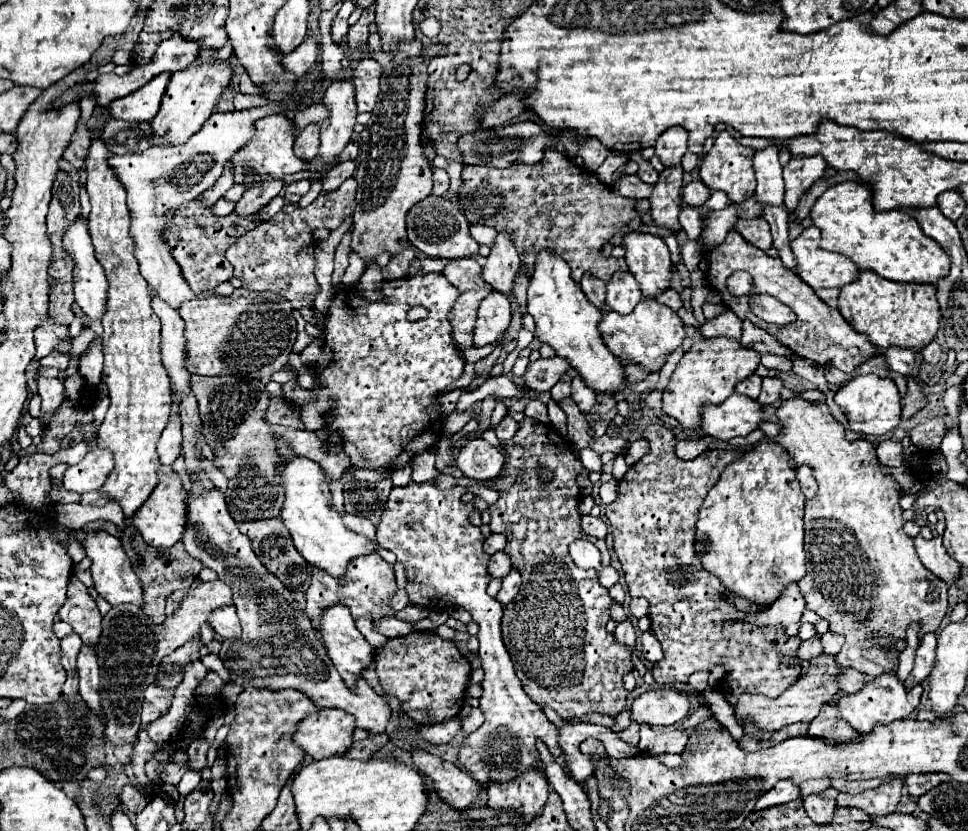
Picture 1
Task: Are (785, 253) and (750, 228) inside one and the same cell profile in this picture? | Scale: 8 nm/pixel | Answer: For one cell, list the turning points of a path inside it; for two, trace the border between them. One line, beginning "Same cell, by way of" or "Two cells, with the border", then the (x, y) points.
Two cells, with the border (762, 215), (769, 221), (770, 231), (772, 232), (773, 237), (773, 246)

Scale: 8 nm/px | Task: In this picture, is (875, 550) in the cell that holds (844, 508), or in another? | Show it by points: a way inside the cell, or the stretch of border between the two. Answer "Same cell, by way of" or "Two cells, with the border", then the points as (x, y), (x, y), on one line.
Same cell, by way of (858, 529)

